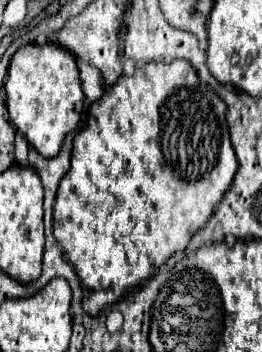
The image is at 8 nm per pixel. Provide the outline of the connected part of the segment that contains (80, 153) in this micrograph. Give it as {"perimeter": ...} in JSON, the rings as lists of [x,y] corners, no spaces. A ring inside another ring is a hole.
{"perimeter":[[[187,59],[143,63],[131,77],[123,75],[109,87],[89,109],[87,127],[73,139],[71,169],[59,183],[53,207],[55,239],[77,271],[83,289],[93,289],[93,295],[83,299],[83,309],[99,315],[107,305],[153,277],[171,255],[183,251],[189,239],[205,227],[235,173],[237,157],[229,141],[225,103],[201,83]]]}

